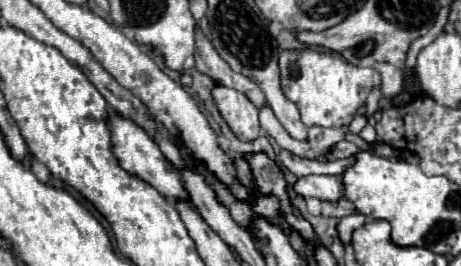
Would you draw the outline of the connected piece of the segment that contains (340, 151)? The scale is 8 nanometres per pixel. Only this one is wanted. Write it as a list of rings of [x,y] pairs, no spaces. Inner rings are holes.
[[[342,140],[342,142],[338,142],[338,144],[326,154],[326,160],[350,158],[350,156],[354,156],[356,152],[358,152],[358,146],[356,146],[356,144],[352,144],[352,142],[348,142],[348,140]]]

